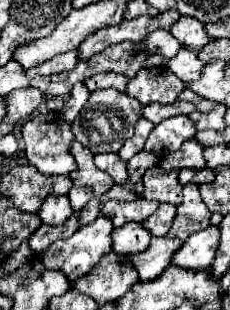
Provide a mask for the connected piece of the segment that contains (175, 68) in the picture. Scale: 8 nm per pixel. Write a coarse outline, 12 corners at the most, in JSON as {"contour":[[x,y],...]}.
{"contour":[[182,47],[168,69],[182,81],[198,79],[204,63]]}

